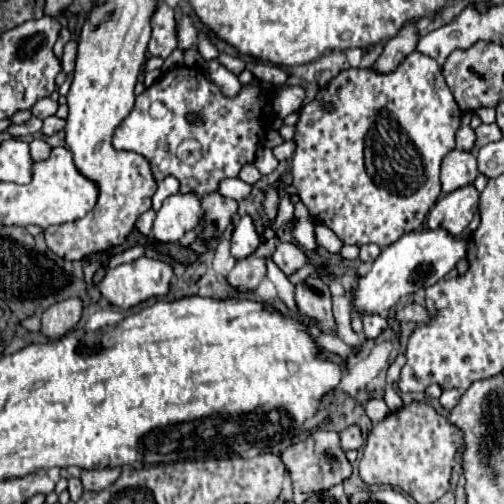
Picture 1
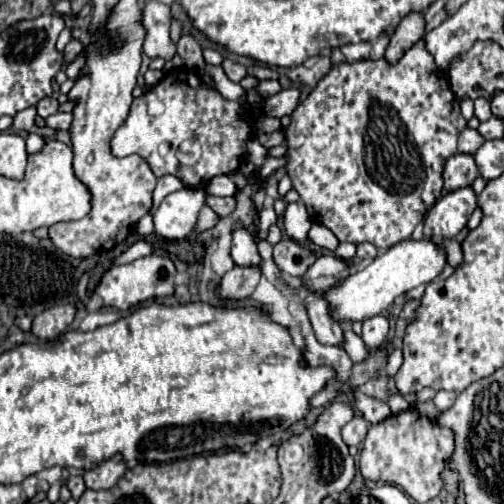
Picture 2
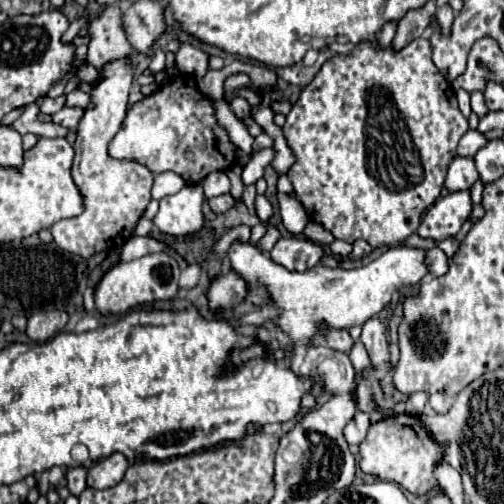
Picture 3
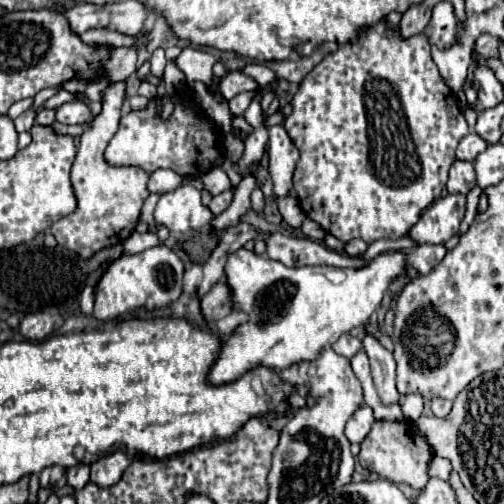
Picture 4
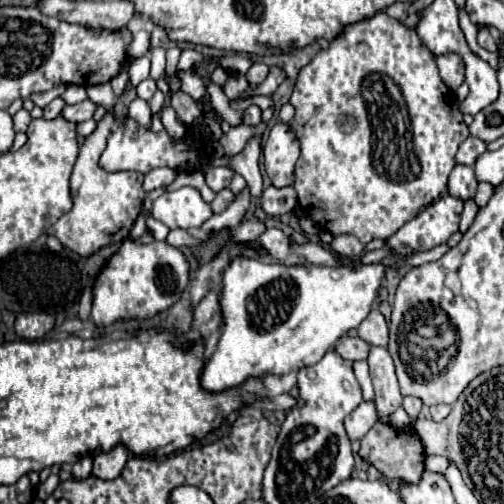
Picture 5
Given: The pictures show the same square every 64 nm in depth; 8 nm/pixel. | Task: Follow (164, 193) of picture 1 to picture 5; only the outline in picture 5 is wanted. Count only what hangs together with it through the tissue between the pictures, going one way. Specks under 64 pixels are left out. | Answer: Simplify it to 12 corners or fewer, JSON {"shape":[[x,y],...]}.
{"shape":[[154,168],[144,174],[146,192],[170,186],[176,178],[172,168]]}

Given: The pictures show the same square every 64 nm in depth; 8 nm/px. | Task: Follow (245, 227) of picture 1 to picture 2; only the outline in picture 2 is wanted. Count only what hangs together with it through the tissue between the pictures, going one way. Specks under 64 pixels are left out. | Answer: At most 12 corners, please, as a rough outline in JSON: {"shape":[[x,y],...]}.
{"shape":[[246,228],[232,236],[236,266],[262,266],[256,242]]}

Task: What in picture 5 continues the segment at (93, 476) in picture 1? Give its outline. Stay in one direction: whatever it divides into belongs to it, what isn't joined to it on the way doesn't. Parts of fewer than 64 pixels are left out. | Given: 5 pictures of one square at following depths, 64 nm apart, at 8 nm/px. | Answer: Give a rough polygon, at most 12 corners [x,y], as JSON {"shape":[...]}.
{"shape":[[124,444],[94,456],[92,474],[114,480],[122,472]]}

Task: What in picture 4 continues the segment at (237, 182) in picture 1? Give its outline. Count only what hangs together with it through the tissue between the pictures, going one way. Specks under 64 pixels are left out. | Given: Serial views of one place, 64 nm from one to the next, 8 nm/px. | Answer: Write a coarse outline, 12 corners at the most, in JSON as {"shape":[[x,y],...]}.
{"shape":[[220,166],[202,176],[212,196],[230,188],[230,178]]}

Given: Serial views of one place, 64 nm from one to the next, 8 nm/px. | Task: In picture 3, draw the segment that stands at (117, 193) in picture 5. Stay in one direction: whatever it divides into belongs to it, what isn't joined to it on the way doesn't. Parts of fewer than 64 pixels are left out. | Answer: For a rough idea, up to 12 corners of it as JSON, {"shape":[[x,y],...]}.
{"shape":[[130,60],[110,62],[74,142],[84,212],[50,232],[90,258],[122,246],[152,172],[106,150],[126,116]]}

